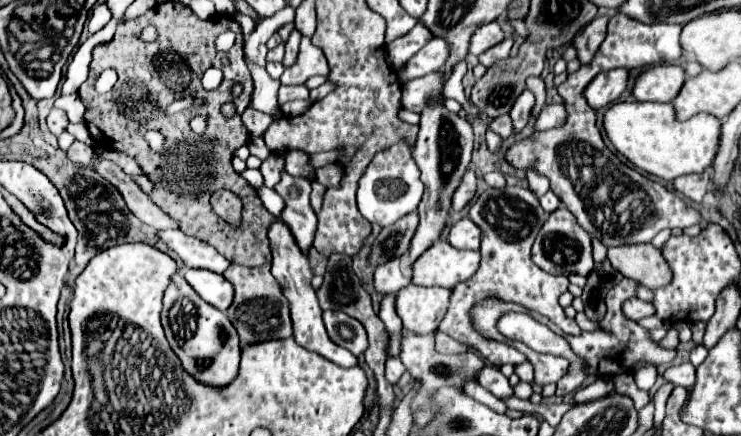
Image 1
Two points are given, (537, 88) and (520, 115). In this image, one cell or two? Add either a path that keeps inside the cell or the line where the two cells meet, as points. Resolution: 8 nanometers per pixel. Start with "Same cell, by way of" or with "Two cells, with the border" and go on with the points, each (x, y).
Two cells, with the border (526, 88), (530, 89), (535, 94), (536, 97), (536, 105), (532, 110), (532, 115)

